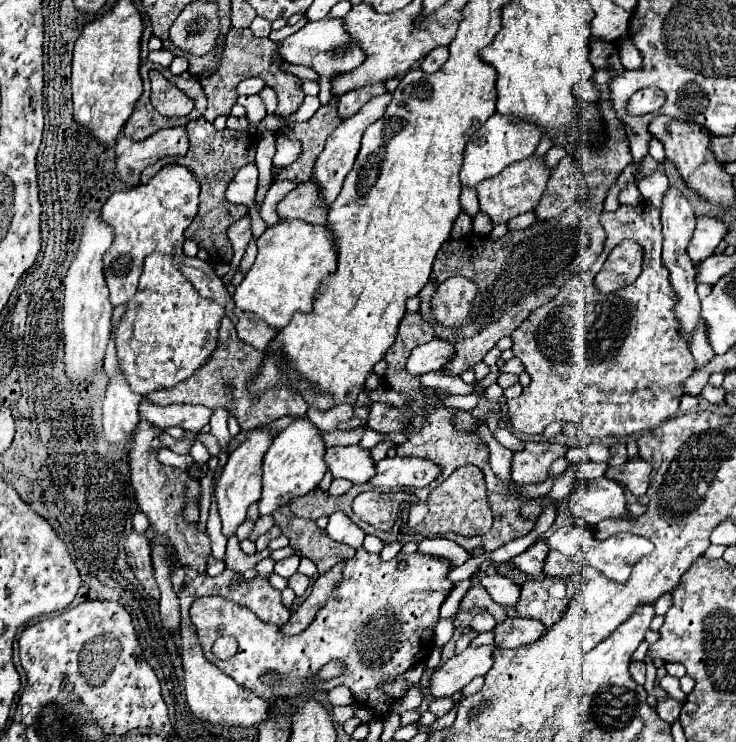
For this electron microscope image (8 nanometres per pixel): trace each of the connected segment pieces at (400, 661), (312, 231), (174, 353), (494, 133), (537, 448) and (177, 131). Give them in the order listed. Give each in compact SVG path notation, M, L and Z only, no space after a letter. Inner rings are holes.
M358 548L356 556L346 560L342 574L344 580L330 594L328 604L320 608L314 622L296 636L284 636L276 624L258 620L252 610L230 600L196 600L190 608L190 620L196 626L204 656L224 674L232 676L242 688L264 698L268 704L274 704L278 698L288 700L308 696L312 690L326 692L338 684L344 684L352 690L360 704L372 708L376 716L386 716L392 708L392 698L378 690L378 684L394 680L398 674L422 662L432 650L432 632L440 618L438 610L452 590L452 582L446 580L448 564L418 552L398 554L394 560L382 562L378 554L368 554L364 548ZM400 562L406 562L404 570L398 568ZM222 634L238 640L238 652L234 658L214 658L212 642ZM332 658L346 662L348 672L336 682L310 682L308 678ZM280 668L286 670L282 672ZM264 672L278 672L282 680L274 686L264 686L258 680L258 676Z
M288 220L288 222L278 222L276 226L268 228L260 238L258 238L258 256L252 268L246 272L244 280L236 286L236 292L232 296L232 302L238 308L246 308L274 330L282 330L294 312L304 312L310 314L314 310L314 300L322 292L322 282L330 278L336 272L336 250L332 244L332 236L326 232L324 226L308 224L302 220Z
M156 252L150 254L144 260L144 270L140 276L138 292L126 304L124 316L114 324L114 342L116 342L118 362L122 366L122 372L126 374L130 390L146 396L156 390L174 388L178 382L184 382L186 378L190 378L216 348L218 322L222 316L224 316L224 306L220 306L218 302L210 298L202 298L192 286L192 282L186 280L178 272L170 256L156 254Z
M500 114L490 116L488 122L472 134L470 142L464 148L464 166L460 172L462 186L476 188L482 180L498 176L498 172L502 172L510 164L530 158L540 142L540 138L542 138L542 132L532 124L520 124L520 122L514 124L514 120L500 116Z
M524 442L524 450L514 452L512 480L516 484L536 484L550 476L550 464L566 454L564 444L554 442Z
M166 128L142 142L120 136L116 144L116 168L126 184L136 186L144 168L166 156L186 156L186 152L188 138L184 128Z

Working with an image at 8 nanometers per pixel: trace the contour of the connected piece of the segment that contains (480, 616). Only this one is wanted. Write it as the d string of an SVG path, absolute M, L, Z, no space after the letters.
M478 612L474 618L472 618L472 622L470 622L470 628L472 630L476 630L476 632L488 632L488 630L492 630L492 626L496 624L496 620L494 620L494 616L490 614L490 612Z

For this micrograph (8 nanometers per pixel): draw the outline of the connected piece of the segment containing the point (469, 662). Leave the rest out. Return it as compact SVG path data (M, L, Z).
M494 644L480 648L468 646L462 654L436 668L428 684L430 694L434 698L450 698L452 694L460 692L472 678L484 676L492 666L492 648Z

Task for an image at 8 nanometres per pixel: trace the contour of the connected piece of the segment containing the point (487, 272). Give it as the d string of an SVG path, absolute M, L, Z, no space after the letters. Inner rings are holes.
M592 38L590 60L596 68L594 82L598 84L598 88L602 92L600 108L602 108L604 122L606 122L608 142L604 148L600 148L596 152L590 152L590 148L576 152L576 160L582 162L582 172L584 172L584 178L588 184L588 198L584 202L574 204L558 218L534 222L530 228L520 230L520 232L508 232L502 240L490 240L488 236L470 234L468 238L448 240L436 254L436 260L432 266L432 276L418 294L420 314L428 312L428 298L430 298L430 294L434 294L438 284L456 274L471 278L478 283L478 293L483 291L485 296L484 302L480 302L478 308L474 310L474 320L462 330L446 330L444 326L432 322L436 338L446 340L454 346L454 356L452 356L450 364L446 364L446 368L442 370L444 374L460 376L464 370L468 370L476 362L480 362L484 358L484 354L488 350L492 350L500 338L510 336L512 330L518 328L518 324L522 320L526 320L526 316L532 310L546 304L548 300L552 300L566 280L570 280L578 272L588 270L604 248L606 236L598 222L600 214L604 212L602 202L604 202L608 188L614 184L614 180L626 168L626 164L632 160L632 154L630 154L630 142L628 142L628 134L626 134L622 120L616 116L608 116L608 114L614 114L614 108L610 104L608 82L612 76L624 72L622 64L620 64L620 56L618 56L618 46Z

